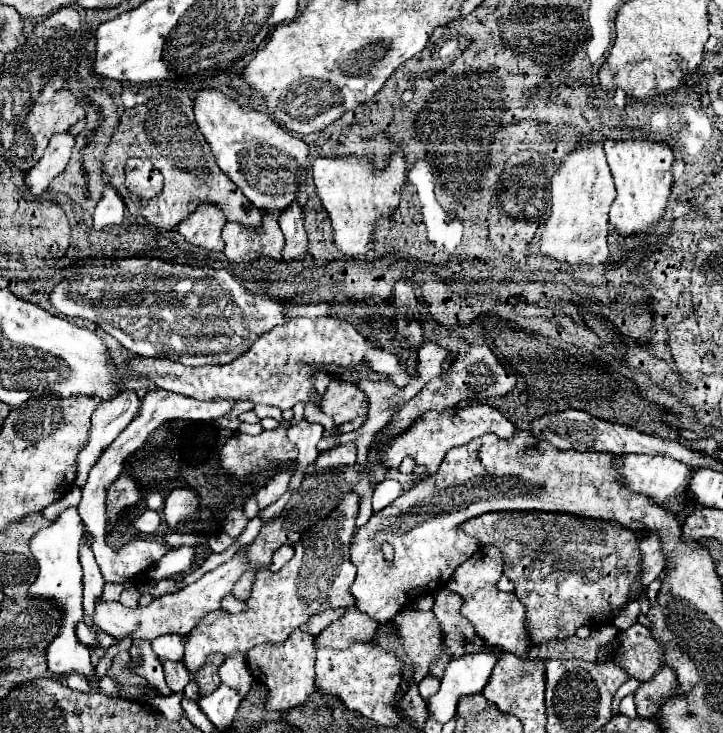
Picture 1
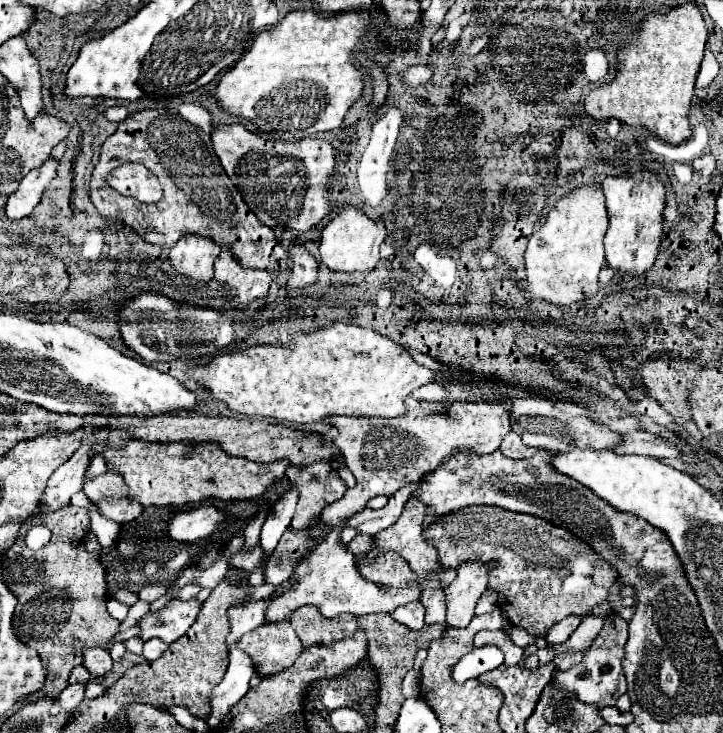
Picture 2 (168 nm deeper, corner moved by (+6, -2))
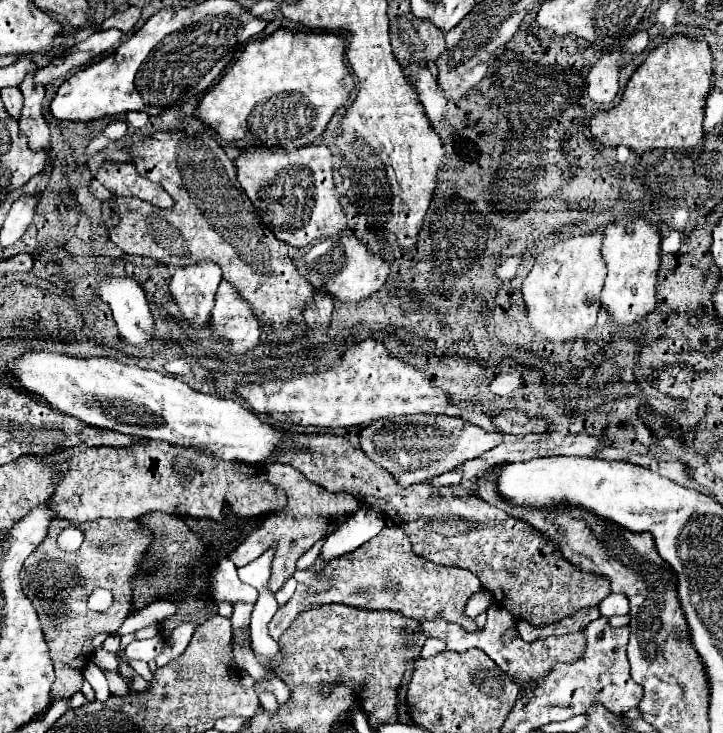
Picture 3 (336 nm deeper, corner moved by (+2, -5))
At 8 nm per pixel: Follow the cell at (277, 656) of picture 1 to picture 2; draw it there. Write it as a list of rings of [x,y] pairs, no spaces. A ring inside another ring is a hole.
[[[290,623],[260,625],[238,641],[238,647],[252,659],[252,665],[260,677],[278,675],[294,665],[304,649]]]

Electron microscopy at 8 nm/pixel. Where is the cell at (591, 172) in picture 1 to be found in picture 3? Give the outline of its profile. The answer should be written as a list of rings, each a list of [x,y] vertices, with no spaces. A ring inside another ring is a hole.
[[[602,232],[574,236],[558,242],[536,256],[532,272],[526,276],[522,294],[528,306],[528,322],[542,342],[576,342],[584,340],[596,324],[600,310],[600,292],[606,278],[606,264],[600,256]]]

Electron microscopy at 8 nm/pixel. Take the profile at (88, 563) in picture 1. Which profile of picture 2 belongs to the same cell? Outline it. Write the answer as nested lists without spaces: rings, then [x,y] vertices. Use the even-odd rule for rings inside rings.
[[[84,647],[82,651],[84,657],[84,667],[92,673],[92,675],[106,675],[112,671],[112,659],[104,649],[94,649],[94,647]]]

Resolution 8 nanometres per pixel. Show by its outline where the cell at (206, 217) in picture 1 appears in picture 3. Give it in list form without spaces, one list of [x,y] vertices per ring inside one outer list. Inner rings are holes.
[[[198,262],[198,266],[178,268],[172,274],[170,294],[188,324],[204,326],[210,320],[220,280],[222,272],[212,262]]]

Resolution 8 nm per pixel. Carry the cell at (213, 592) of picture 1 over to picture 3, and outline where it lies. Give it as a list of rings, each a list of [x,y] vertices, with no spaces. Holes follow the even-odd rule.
[[[186,622],[186,624],[180,624],[180,626],[172,632],[172,636],[166,640],[164,654],[160,654],[160,656],[156,658],[156,666],[158,666],[158,668],[170,664],[172,660],[176,660],[176,658],[188,648],[190,638],[192,638],[192,634],[194,634],[194,628],[196,628],[196,624]]]

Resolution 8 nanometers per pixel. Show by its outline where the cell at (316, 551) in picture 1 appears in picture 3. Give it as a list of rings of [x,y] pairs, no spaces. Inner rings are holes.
[[[412,414],[394,420],[378,420],[360,432],[362,450],[368,458],[390,470],[402,486],[426,482],[454,470],[458,464],[478,458],[502,442],[500,432],[488,432],[462,418],[446,414]]]

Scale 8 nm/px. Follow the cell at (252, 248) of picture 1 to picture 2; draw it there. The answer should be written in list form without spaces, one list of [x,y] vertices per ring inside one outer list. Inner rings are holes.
[[[222,247],[214,263],[216,279],[234,289],[240,307],[248,307],[256,297],[264,297],[272,285],[272,271],[268,269],[248,269],[238,259],[234,259],[232,247]]]

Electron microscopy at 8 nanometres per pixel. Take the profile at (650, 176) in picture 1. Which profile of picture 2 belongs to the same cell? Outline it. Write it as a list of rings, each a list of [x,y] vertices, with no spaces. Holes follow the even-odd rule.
[[[642,169],[634,175],[606,175],[602,181],[602,191],[606,195],[610,215],[610,227],[604,237],[606,261],[610,267],[624,271],[628,277],[640,275],[654,265],[664,235],[664,185],[654,171]]]

